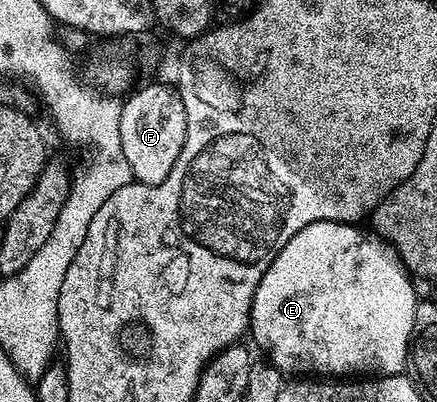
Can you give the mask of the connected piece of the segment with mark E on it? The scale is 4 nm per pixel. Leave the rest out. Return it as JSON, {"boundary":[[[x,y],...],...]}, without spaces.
{"boundary":[[[326,220],[315,222],[311,226],[299,230],[299,234],[295,234],[295,238],[291,238],[291,242],[287,242],[287,246],[283,246],[283,250],[279,250],[279,254],[273,259],[271,266],[267,266],[267,274],[263,274],[263,278],[255,290],[255,298],[251,302],[247,332],[250,337],[253,335],[254,342],[266,352],[264,355],[267,357],[268,363],[282,374],[288,374],[288,372],[293,372],[289,374],[316,374],[321,378],[353,378],[358,374],[372,374],[377,378],[400,376],[406,371],[409,363],[415,310],[419,303],[413,289],[413,282],[414,277],[402,262],[400,254],[372,231],[364,232],[357,224],[340,224]]]}

